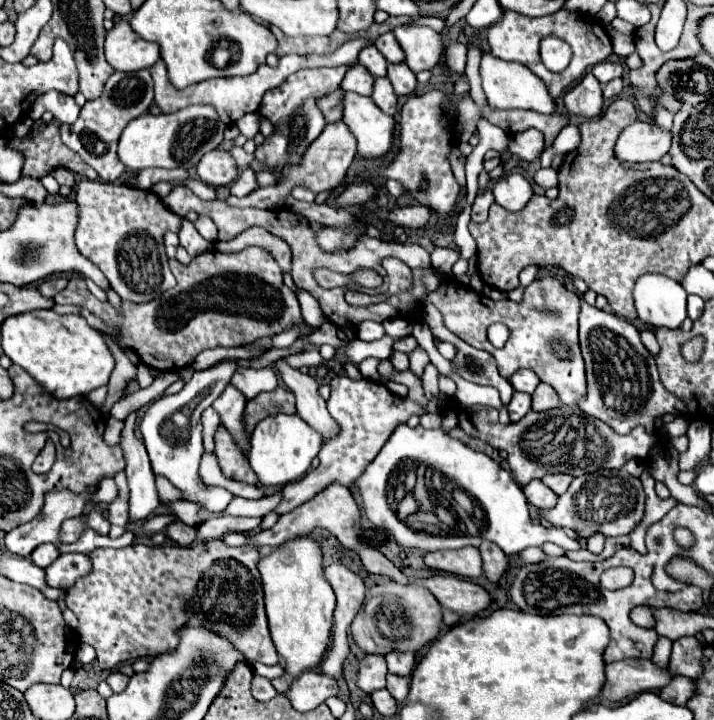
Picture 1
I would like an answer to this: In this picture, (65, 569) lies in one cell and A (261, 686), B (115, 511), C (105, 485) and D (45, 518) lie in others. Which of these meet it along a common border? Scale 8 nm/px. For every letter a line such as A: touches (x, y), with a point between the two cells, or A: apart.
A: apart
B: apart
C: apart
D: touches (73, 552)

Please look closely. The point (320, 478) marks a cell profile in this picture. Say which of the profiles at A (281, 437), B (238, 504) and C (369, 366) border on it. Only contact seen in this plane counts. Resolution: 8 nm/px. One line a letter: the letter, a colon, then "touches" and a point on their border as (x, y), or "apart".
A: touches (295, 480)
B: touches (280, 498)
C: touches (371, 379)

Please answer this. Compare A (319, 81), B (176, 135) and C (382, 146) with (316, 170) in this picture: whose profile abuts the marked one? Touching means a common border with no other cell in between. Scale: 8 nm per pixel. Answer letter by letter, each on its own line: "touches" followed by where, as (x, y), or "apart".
A: touches (304, 153)
B: apart
C: touches (352, 133)

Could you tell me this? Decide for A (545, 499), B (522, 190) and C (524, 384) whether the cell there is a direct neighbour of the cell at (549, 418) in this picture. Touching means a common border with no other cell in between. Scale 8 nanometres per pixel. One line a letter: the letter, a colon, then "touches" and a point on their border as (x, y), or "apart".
A: touches (531, 481)
B: apart
C: apart

